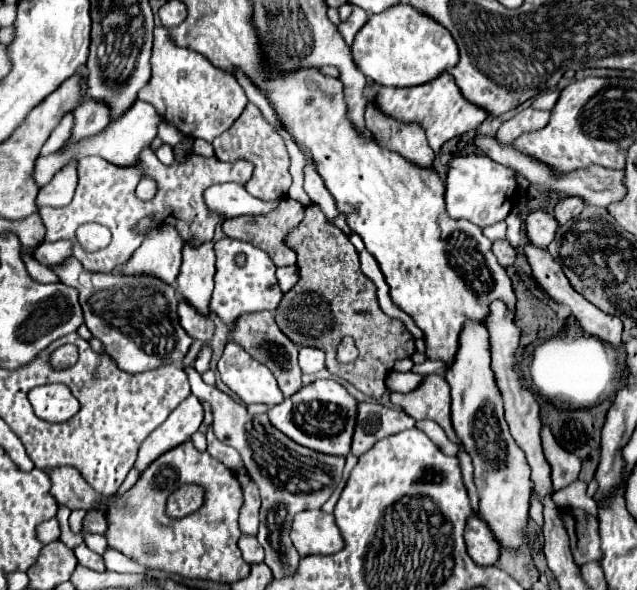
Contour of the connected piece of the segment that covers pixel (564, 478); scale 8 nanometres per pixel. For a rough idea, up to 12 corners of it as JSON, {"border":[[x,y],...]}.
{"border":[[547,425],[541,429],[553,491],[573,483],[579,457],[559,447]]}

